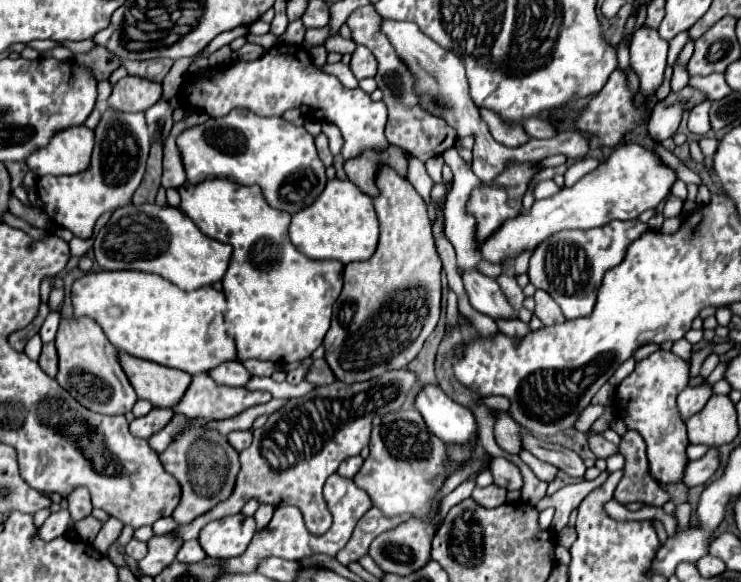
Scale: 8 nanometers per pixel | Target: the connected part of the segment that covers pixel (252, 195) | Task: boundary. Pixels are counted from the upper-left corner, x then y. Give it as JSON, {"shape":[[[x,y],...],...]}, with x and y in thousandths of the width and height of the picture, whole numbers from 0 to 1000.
{"shape":[[[286,306],[275,316],[248,316],[240,323],[246,337],[243,361],[262,378],[262,385],[283,409],[310,419],[313,443],[300,478],[305,505],[302,550],[308,550],[308,574],[318,584],[321,619],[335,615],[364,619],[364,622],[399,622],[416,615],[437,584],[445,564],[448,526],[462,502],[462,464],[464,454],[456,447],[421,447],[405,436],[389,409],[391,368],[356,351],[356,337],[345,320],[327,320],[313,309]]]}

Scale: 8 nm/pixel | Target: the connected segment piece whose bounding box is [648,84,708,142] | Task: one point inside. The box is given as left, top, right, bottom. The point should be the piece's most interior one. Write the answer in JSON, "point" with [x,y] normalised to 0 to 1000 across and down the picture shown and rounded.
{"point":[899,199]}

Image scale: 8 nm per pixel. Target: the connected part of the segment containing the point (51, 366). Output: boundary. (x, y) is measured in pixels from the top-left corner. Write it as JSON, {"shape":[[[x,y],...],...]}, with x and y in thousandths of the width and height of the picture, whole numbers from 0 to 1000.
{"shape":[[[65,588],[57,595],[57,608],[51,615],[51,625],[54,632],[65,643],[65,646],[76,646],[78,639],[78,612],[76,612],[76,598],[73,598],[73,588]]]}

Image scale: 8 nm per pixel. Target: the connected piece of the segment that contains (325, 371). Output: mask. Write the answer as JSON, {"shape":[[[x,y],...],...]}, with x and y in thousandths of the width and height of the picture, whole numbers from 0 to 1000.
{"shape":[[[437,615],[424,619],[413,646],[416,646],[416,649],[410,649],[410,653],[418,656],[418,660],[424,660],[424,663],[435,663],[435,660],[448,660],[448,656],[453,656],[453,649],[451,649],[451,643],[448,643],[448,636],[443,632],[443,625],[440,625]]]}

